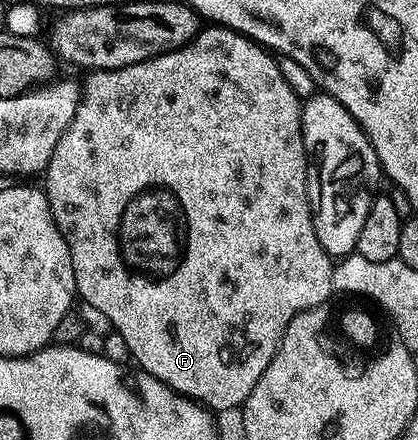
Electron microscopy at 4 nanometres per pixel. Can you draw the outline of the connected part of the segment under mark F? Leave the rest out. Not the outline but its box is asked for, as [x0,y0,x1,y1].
[44,26,335,413]

